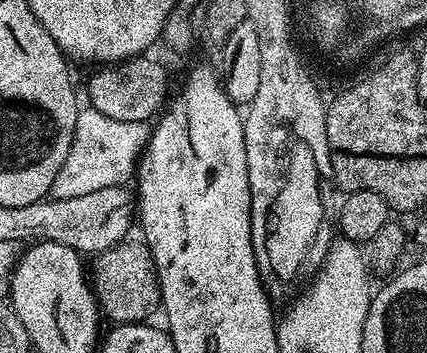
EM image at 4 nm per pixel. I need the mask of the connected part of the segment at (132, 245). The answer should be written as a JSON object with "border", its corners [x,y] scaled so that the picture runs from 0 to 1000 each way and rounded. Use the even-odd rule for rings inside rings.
{"border":[[[290,677],[234,720],[213,751],[213,805],[227,836],[227,861],[239,890],[258,898],[258,912],[279,921],[340,915],[351,907],[358,873],[377,864],[377,816],[368,788],[368,759],[349,697],[337,680]]]}

